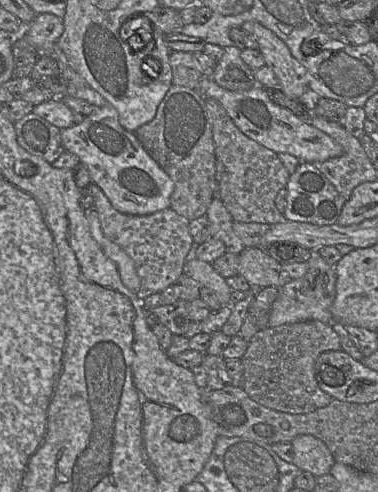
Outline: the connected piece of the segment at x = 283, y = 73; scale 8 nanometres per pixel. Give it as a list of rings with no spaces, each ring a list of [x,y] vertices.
[[[248,21],[241,28],[257,41],[265,65],[275,73],[281,91],[289,98],[300,99],[310,89],[307,69],[292,56],[287,45],[275,33],[260,23]]]

